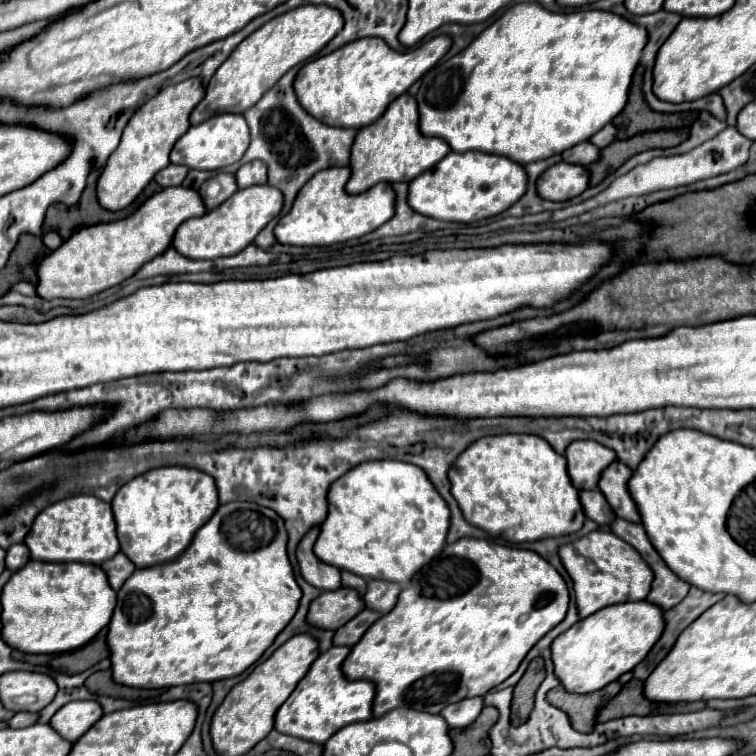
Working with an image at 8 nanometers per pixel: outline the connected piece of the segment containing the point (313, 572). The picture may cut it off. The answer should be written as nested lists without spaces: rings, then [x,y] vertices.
[[[314,527],[300,543],[296,549],[296,559],[300,565],[300,575],[316,589],[320,591],[336,591],[340,589],[340,571],[322,563],[316,559],[312,545],[318,537],[318,527]]]

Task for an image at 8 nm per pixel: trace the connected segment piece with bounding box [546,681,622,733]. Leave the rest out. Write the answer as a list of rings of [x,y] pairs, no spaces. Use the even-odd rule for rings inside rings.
[[[612,681],[608,683],[606,687],[594,691],[594,693],[584,693],[584,695],[578,695],[578,693],[568,693],[564,687],[554,687],[546,693],[546,699],[548,703],[552,703],[554,707],[562,709],[568,717],[570,717],[570,723],[576,731],[580,733],[590,733],[592,727],[594,727],[594,717],[596,717],[596,711],[608,701],[612,699],[618,691],[620,691],[620,683],[618,681]]]

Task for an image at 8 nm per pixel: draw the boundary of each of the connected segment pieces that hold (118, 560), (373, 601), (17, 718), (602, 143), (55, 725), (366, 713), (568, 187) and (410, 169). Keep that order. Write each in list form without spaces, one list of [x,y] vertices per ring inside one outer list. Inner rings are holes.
[[[124,553],[114,555],[112,559],[104,561],[100,567],[102,567],[104,573],[108,575],[108,583],[110,583],[110,587],[112,587],[114,591],[118,591],[118,589],[124,585],[124,581],[128,579],[128,575],[132,575],[132,571],[136,569],[136,567],[132,565],[132,561],[130,561]]]
[[[368,581],[368,589],[364,593],[364,605],[368,609],[374,609],[378,613],[388,613],[394,605],[396,599],[400,595],[402,587],[396,583],[388,583],[388,581]]]
[[[16,713],[8,721],[10,727],[30,727],[32,723],[38,723],[38,713]]]
[[[608,123],[608,125],[604,125],[598,133],[594,133],[594,135],[590,137],[590,143],[592,143],[592,145],[596,145],[598,149],[604,149],[606,145],[610,145],[610,143],[612,143],[614,135],[616,135],[616,127],[614,127],[612,123]]]
[[[70,701],[50,719],[50,727],[70,743],[78,741],[98,719],[102,707],[96,701]]]
[[[330,647],[328,651],[318,655],[294,693],[276,711],[276,731],[324,745],[344,725],[372,719],[372,695],[376,693],[376,689],[372,687],[372,683],[348,681],[344,677],[340,665],[348,653],[350,647]]]
[[[556,163],[548,167],[536,181],[536,193],[546,197],[576,197],[588,187],[588,171],[582,165]]]
[[[408,93],[396,97],[384,115],[376,119],[372,125],[358,129],[352,149],[350,149],[350,179],[346,183],[346,191],[356,195],[360,191],[368,191],[374,183],[386,181],[412,181],[426,169],[432,169],[442,157],[450,153],[450,147],[442,139],[424,137],[418,129],[418,105],[416,99]]]

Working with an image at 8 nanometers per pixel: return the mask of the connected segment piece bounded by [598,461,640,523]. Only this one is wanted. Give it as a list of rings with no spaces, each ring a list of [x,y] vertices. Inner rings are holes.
[[[614,461],[600,475],[598,487],[602,493],[606,493],[606,501],[616,511],[616,517],[638,523],[640,515],[638,515],[638,509],[636,509],[630,493],[628,493],[628,487],[626,487],[630,475],[632,475],[632,469],[628,469],[620,461]]]

